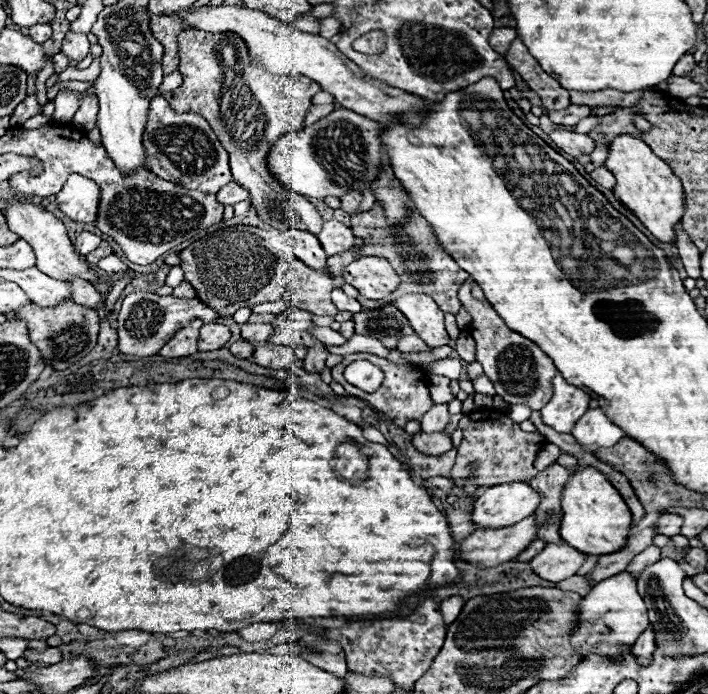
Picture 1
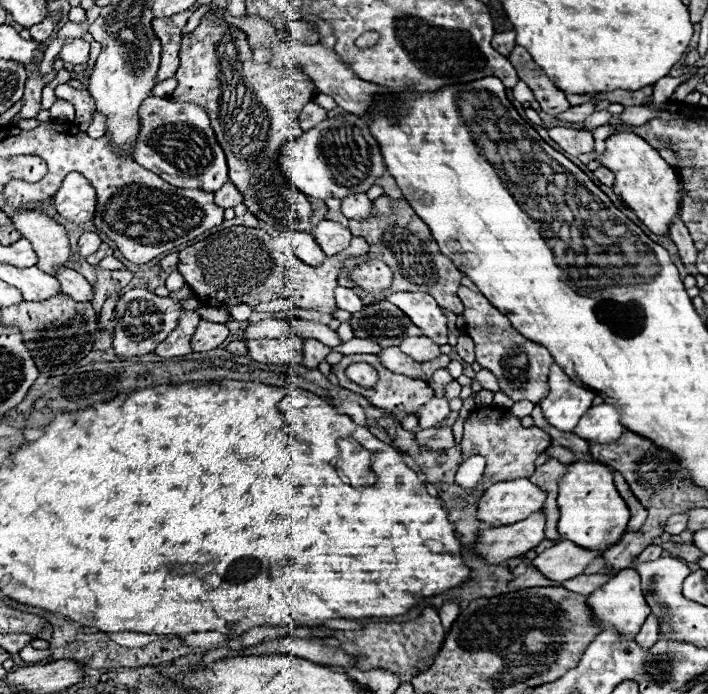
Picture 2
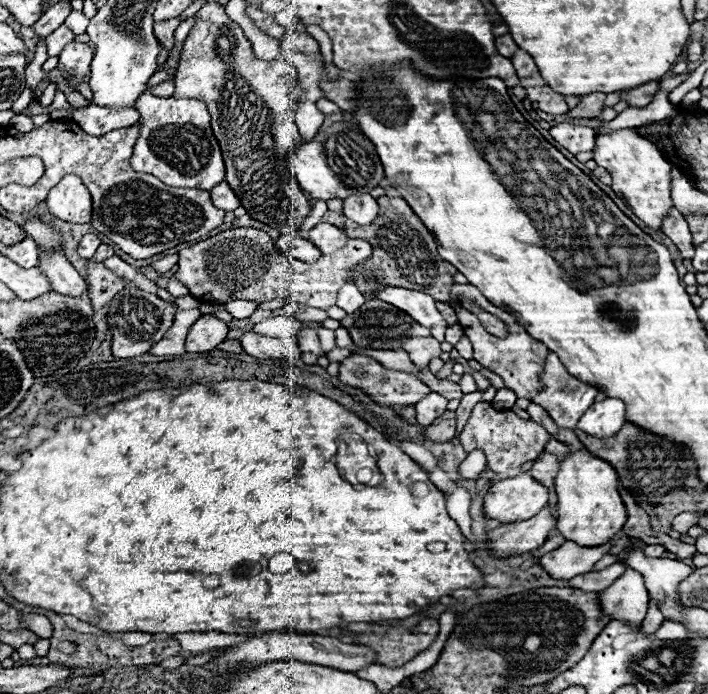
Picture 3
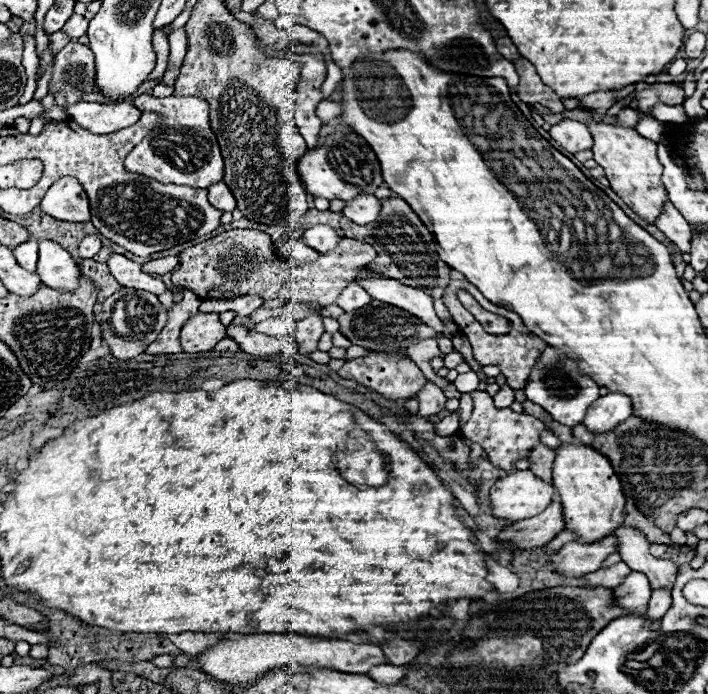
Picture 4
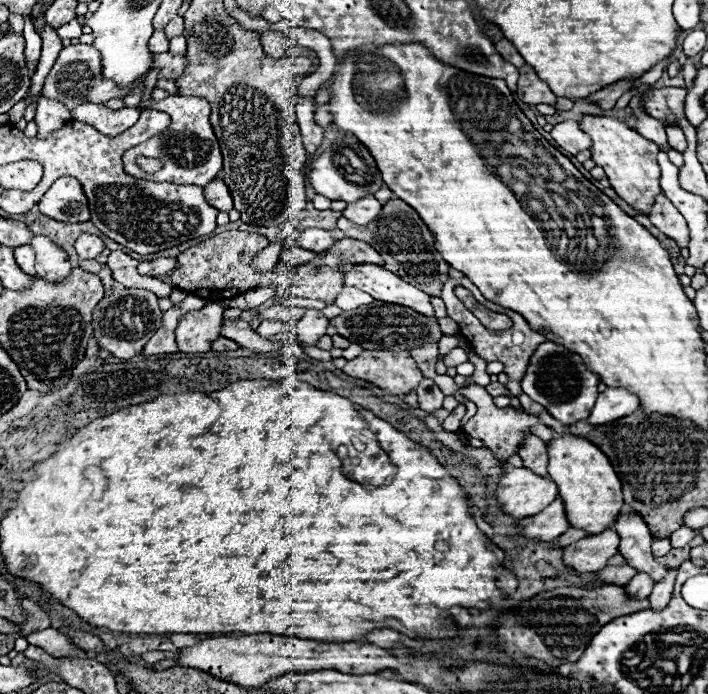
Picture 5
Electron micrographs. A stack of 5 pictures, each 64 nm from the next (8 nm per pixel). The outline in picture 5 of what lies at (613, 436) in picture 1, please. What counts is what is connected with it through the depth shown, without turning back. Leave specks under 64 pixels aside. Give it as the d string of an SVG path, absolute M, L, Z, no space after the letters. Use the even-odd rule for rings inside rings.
M608 388L598 394L596 406L592 408L588 422L590 424L606 424L616 418L628 416L640 408L640 400L626 388Z

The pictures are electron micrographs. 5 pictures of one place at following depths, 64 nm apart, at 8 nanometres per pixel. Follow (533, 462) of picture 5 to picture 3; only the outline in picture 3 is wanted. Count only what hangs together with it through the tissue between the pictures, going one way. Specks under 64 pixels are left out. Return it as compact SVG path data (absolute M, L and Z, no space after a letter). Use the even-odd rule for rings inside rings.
M542 452L534 466L530 468L530 474L540 480L544 486L548 486L550 490L554 488L554 476L556 476L556 470L558 470L558 458L556 454L550 454L550 452Z

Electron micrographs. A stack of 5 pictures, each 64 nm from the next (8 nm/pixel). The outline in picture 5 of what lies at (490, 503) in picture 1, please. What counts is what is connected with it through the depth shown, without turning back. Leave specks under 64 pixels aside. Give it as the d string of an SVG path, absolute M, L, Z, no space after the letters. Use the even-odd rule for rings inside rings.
M510 468L498 484L496 498L502 510L514 518L526 518L542 512L558 496L558 486L530 468Z

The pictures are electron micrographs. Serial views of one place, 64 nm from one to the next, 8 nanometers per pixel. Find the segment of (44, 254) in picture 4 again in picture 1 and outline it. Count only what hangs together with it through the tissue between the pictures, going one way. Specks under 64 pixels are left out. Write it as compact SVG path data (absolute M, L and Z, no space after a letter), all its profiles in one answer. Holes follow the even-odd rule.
M72 278L68 280L70 290L72 290L72 300L76 304L88 306L88 308L96 308L102 302L100 292L88 282L88 280L80 280L80 278Z

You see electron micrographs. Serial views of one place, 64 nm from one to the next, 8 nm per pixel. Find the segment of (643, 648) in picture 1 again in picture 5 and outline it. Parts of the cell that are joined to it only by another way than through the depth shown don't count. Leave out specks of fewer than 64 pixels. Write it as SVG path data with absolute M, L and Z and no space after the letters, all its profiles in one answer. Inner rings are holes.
M678 566L676 568L668 568L666 576L654 586L652 594L650 594L650 604L652 604L652 610L660 610L668 604L670 596L672 596L672 586L674 586L674 580L678 576Z

